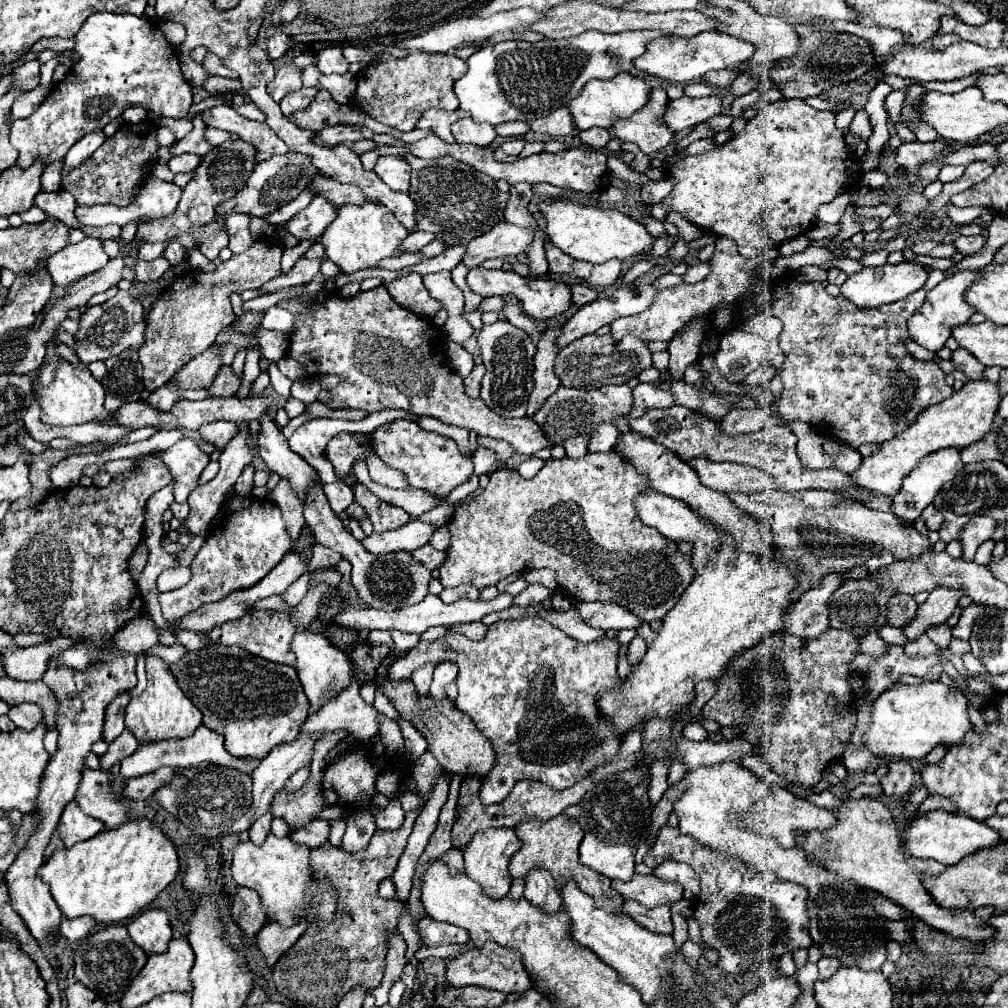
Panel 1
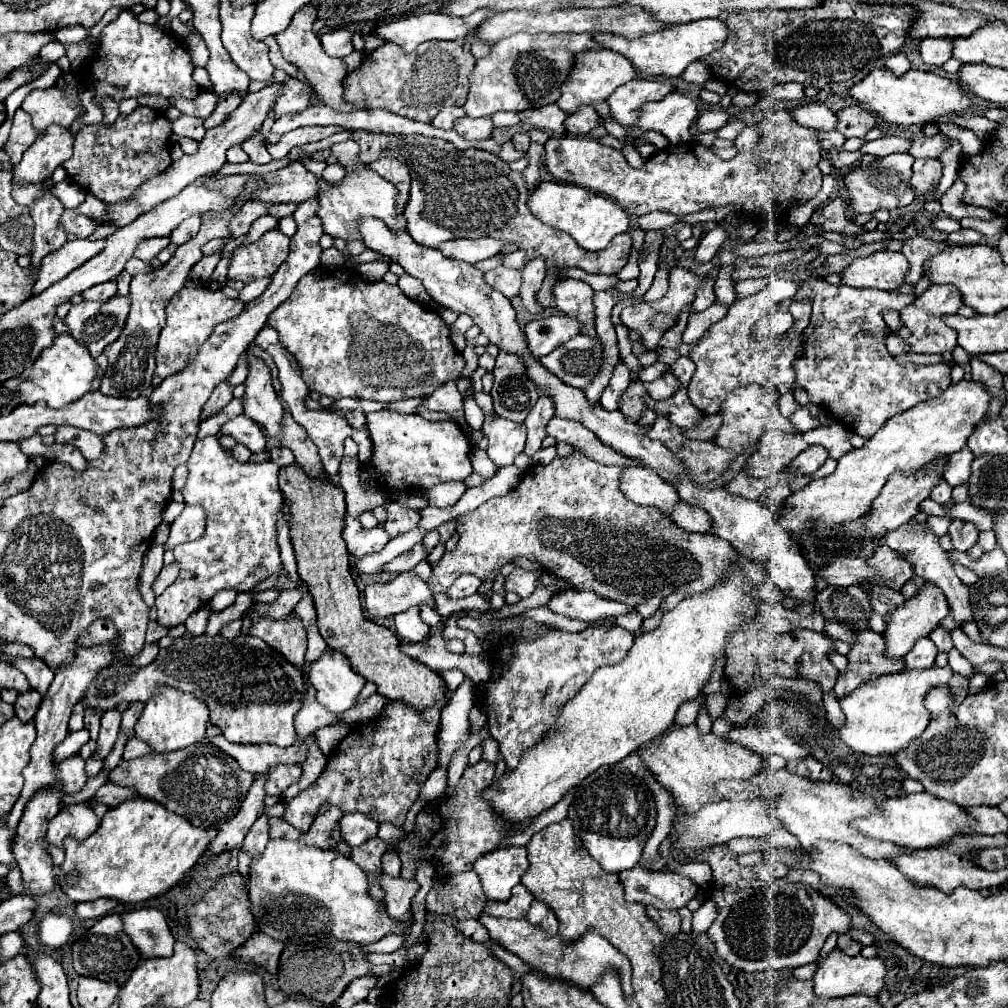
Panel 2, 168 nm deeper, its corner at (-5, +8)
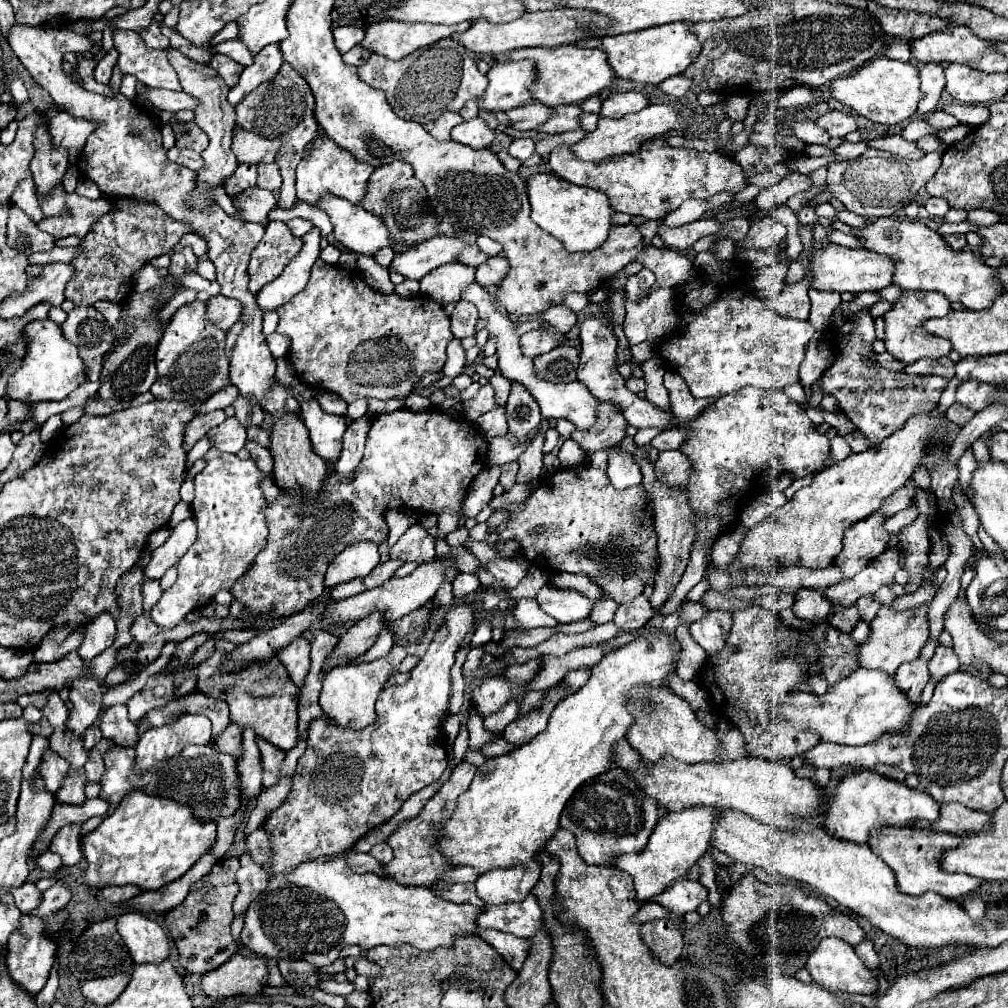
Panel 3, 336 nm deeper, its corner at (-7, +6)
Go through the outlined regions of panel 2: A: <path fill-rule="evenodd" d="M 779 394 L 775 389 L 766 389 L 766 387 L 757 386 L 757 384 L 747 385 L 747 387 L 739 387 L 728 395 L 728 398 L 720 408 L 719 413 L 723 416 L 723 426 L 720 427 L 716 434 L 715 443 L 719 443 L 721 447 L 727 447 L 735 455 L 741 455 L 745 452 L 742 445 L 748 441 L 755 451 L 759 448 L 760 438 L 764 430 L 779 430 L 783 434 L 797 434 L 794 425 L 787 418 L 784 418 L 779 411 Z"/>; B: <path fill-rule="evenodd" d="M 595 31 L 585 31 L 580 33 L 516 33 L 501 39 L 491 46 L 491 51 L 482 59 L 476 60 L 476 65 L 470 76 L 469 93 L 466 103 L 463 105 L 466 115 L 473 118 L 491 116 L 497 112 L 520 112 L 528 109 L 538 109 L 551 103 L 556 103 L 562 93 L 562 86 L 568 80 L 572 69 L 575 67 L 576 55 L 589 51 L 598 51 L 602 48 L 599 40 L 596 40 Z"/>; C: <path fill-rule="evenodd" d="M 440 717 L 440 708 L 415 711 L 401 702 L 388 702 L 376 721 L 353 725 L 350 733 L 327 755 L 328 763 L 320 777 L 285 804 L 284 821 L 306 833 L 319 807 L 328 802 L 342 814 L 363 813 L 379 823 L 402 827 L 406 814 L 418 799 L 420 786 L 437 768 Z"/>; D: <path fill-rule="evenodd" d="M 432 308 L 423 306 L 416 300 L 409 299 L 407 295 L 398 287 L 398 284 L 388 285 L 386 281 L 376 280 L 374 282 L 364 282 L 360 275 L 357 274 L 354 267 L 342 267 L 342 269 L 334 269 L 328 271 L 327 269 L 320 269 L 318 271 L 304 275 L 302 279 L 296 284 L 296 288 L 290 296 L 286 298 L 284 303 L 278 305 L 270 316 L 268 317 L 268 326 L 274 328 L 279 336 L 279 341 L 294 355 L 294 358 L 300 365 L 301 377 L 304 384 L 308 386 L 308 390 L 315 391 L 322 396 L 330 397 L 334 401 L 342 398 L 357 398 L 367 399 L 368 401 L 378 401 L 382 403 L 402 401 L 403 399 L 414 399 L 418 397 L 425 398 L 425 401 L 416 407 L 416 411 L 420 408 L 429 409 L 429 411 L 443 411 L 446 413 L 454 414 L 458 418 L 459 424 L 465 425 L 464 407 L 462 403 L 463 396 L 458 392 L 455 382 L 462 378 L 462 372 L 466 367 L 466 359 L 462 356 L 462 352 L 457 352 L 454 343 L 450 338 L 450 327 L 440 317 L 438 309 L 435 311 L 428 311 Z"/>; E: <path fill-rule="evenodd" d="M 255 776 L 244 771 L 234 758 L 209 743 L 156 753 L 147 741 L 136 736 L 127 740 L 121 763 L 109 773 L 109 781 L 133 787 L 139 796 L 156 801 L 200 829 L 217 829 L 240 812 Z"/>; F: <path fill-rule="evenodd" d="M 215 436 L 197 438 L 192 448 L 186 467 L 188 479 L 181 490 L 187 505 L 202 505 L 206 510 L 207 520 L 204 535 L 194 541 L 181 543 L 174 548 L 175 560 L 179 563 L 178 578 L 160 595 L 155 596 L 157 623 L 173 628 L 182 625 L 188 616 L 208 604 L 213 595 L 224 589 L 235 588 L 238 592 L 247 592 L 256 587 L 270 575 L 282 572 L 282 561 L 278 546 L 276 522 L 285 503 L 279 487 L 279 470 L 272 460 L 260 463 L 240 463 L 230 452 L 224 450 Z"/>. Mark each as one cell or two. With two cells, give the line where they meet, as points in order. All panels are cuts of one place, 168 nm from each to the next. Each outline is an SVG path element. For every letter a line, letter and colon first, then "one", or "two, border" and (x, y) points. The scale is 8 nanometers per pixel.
A: one
B: one
C: one
D: two, border (454, 382), (452, 380), (449, 381), (425, 398)
E: two, border (157, 754), (140, 756), (131, 760), (122, 760)
F: one

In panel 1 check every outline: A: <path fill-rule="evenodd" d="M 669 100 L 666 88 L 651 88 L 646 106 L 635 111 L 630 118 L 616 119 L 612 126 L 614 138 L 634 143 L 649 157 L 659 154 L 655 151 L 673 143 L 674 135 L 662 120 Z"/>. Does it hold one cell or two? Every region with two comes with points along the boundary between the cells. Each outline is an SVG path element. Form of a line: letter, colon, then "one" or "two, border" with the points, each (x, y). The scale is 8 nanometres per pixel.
A: one

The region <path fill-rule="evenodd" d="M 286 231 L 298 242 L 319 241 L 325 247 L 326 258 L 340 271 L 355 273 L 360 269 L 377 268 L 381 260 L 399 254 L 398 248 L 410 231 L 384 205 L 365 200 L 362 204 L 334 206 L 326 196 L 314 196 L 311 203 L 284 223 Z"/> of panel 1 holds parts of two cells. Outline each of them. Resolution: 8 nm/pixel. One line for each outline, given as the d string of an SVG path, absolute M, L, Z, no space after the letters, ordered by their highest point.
M314 196L311 203L284 223L284 226L298 242L309 240L315 243L335 217L336 206L326 196Z
M365 200L362 204L336 206L334 220L329 224L319 242L325 247L326 258L335 263L340 271L355 273L360 269L377 268L381 260L399 254L398 248L410 231L399 222L384 205Z

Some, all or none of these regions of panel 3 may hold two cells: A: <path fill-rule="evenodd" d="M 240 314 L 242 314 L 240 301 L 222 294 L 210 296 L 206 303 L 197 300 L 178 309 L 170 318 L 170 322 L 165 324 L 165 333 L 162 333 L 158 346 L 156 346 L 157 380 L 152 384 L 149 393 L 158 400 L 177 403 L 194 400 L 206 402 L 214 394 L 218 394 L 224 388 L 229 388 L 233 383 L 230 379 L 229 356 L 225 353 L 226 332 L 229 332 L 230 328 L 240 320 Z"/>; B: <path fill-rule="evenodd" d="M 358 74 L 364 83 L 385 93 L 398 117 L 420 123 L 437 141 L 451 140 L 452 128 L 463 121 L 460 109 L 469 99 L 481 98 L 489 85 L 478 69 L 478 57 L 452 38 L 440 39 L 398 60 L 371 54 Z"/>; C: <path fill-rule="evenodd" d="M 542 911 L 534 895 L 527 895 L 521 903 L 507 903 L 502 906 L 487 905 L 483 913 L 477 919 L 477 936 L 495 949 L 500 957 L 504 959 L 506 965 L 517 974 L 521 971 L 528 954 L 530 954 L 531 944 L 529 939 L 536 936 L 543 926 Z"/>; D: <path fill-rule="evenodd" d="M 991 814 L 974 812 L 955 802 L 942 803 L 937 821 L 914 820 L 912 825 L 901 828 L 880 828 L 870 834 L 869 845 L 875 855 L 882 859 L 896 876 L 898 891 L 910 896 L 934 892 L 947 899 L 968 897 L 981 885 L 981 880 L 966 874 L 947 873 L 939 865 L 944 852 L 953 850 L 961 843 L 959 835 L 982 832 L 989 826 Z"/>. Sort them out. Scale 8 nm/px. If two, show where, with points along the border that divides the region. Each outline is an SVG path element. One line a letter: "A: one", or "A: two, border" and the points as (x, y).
A: two, border (205, 303), (205, 318), (218, 329), (225, 332)
B: two, border (458, 113), (453, 111), (442, 112), (435, 119), (428, 120), (422, 125)
C: two, border (479, 928), (502, 930), (525, 937), (528, 940)
D: two, border (912, 825), (949, 832), (958, 836)

